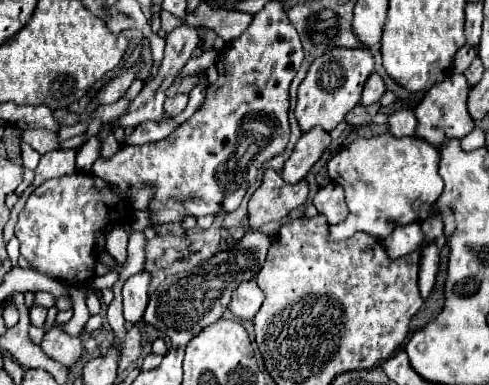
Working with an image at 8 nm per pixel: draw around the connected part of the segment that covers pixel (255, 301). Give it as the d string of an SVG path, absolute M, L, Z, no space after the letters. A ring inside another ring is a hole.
M250 280L246 284L240 284L234 290L234 296L230 302L230 312L240 320L252 320L256 316L256 312L260 310L262 302L264 302L262 290L258 288L258 284L254 280Z

